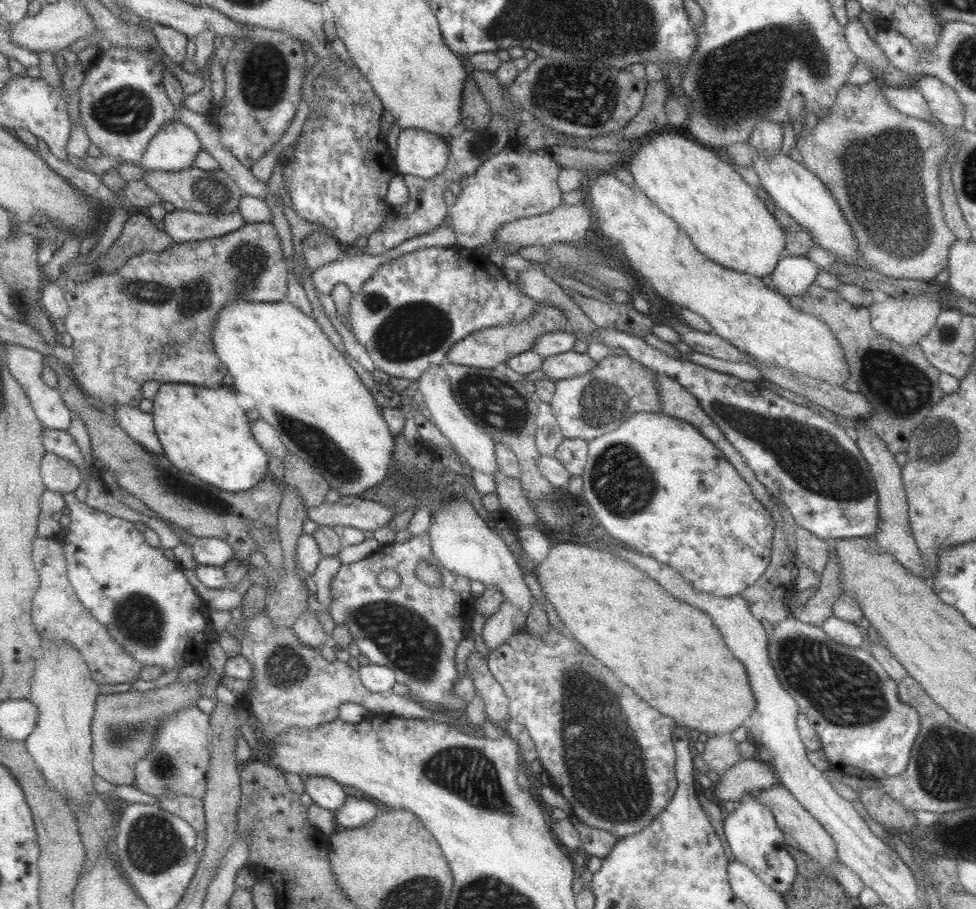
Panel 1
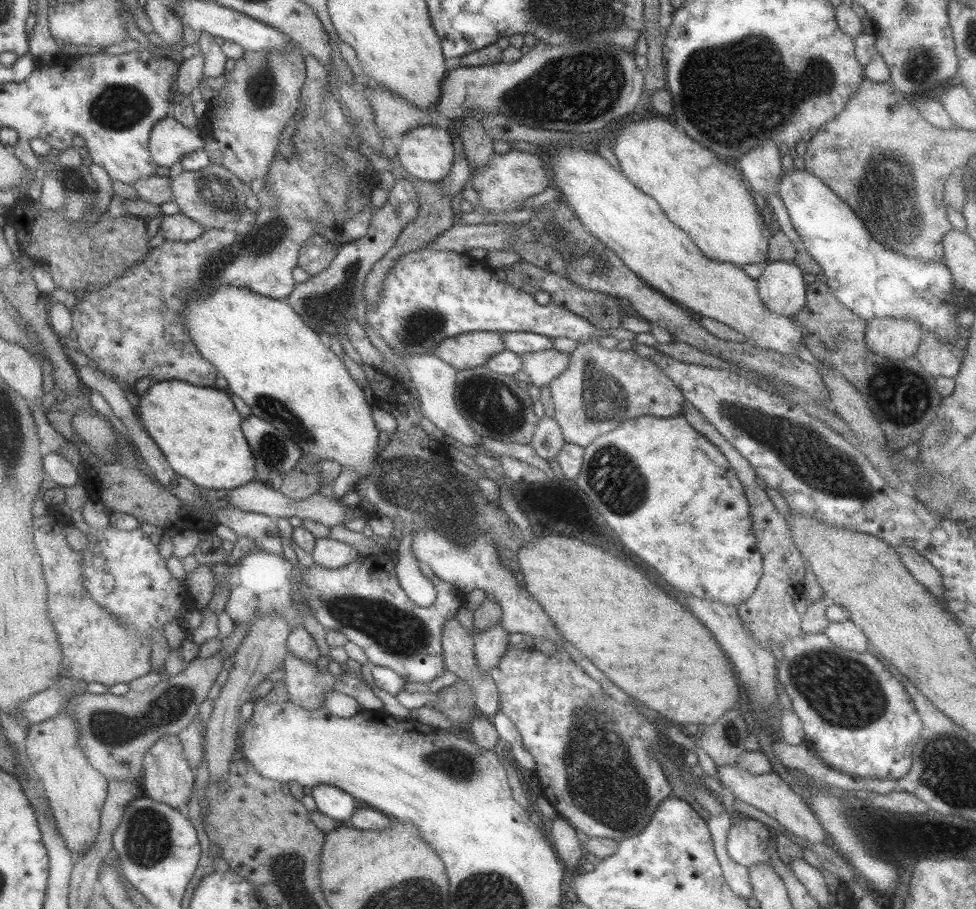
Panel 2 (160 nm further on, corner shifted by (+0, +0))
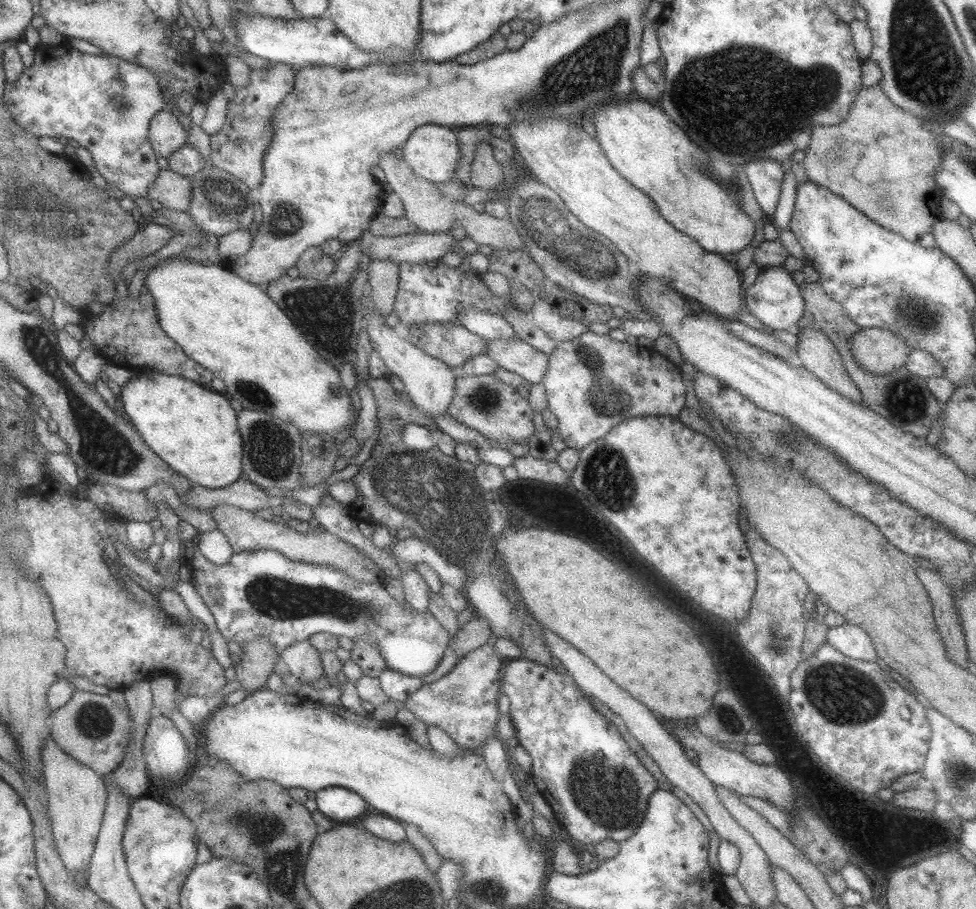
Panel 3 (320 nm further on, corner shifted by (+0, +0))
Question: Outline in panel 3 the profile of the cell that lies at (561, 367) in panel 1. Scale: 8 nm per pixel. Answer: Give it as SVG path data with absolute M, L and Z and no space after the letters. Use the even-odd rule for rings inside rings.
M491 339L486 342L482 353L496 360L499 368L518 374L522 379L527 381L528 385L541 383L545 369L547 368L547 355L537 352L530 344L523 342L521 339Z

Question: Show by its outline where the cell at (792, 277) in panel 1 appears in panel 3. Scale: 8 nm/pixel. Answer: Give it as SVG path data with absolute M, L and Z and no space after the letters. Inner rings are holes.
M782 265L760 270L753 285L744 291L744 304L751 316L771 330L794 330L804 309L800 287Z

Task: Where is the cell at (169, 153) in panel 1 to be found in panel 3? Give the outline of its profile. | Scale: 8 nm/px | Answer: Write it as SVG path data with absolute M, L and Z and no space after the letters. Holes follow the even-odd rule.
M161 110L149 122L148 140L153 153L166 159L171 152L186 145L187 138L177 118L170 111Z

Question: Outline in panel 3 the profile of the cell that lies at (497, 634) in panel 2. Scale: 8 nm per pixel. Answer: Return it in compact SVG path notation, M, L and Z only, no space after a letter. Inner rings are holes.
M485 644L475 651L466 653L453 668L430 683L423 683L407 700L404 707L423 724L441 729L460 748L481 750L485 741L495 733L500 713L497 699L500 695L500 681L497 672L502 658L494 646Z

